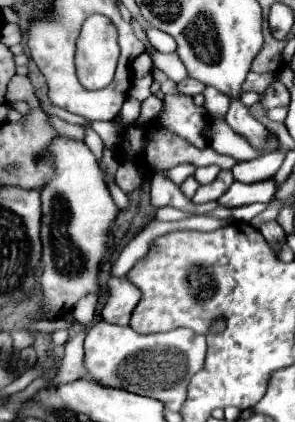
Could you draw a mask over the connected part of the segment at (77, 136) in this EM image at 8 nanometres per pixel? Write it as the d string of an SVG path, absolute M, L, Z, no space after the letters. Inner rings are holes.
M50 117L48 121L50 121L50 125L52 125L62 137L74 139L74 141L84 141L84 133L86 133L86 131L84 131L82 125L70 125L70 123L66 123L66 121L58 119L58 117Z

